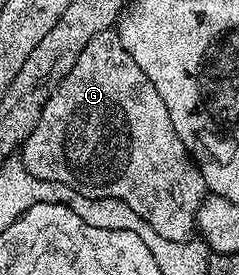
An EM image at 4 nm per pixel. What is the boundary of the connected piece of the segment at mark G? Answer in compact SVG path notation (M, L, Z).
M118 30L102 31L85 45L77 65L69 69L65 81L49 97L33 133L23 142L21 154L27 158L27 167L35 175L47 175L47 179L63 179L63 183L75 183L83 191L95 191L95 195L119 195L127 199L131 207L147 211L147 219L171 235L168 241L183 239L187 231L197 231L199 207L209 192L199 166L191 158L191 152L185 149L161 93L153 89L153 81L141 73L141 65L129 57L125 45L121 45Z

